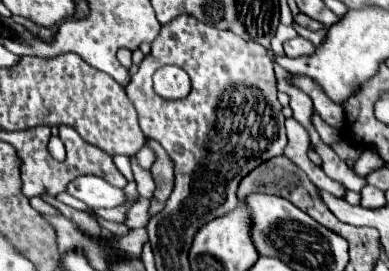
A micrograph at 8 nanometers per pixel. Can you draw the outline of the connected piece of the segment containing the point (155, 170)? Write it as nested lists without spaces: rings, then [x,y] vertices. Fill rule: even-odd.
[[[148,140],[148,144],[158,154],[158,160],[152,166],[152,176],[154,176],[154,182],[156,182],[156,190],[154,190],[154,196],[150,198],[150,210],[148,210],[150,216],[154,216],[164,208],[168,196],[172,194],[172,188],[174,188],[174,164],[172,164],[170,156],[162,150],[162,146],[156,140]]]

